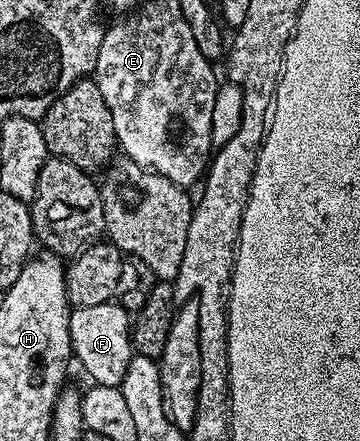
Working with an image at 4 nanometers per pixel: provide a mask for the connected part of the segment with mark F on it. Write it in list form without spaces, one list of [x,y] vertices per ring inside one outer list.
[[[110,301],[91,306],[76,306],[69,314],[68,331],[73,355],[96,386],[118,387],[133,358],[130,340],[131,315],[120,302]]]

